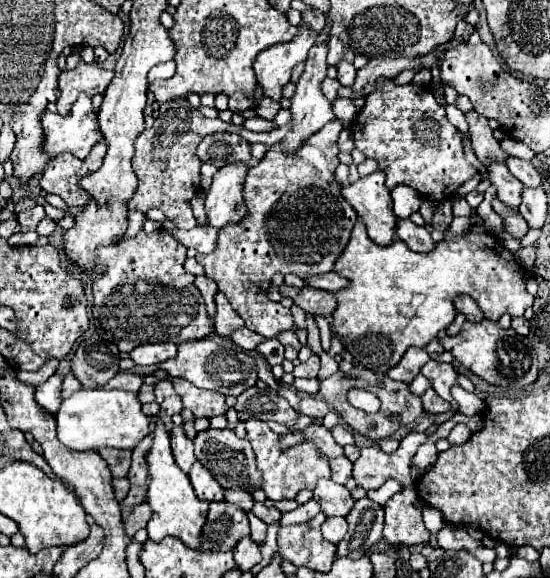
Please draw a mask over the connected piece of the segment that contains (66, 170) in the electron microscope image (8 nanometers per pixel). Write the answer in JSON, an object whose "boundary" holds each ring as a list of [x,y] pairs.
{"boundary":[[[104,139],[92,147],[86,159],[76,159],[70,153],[60,153],[48,161],[40,177],[40,187],[46,193],[60,195],[68,207],[86,205],[90,195],[80,187],[80,179],[96,171],[104,159]]]}

